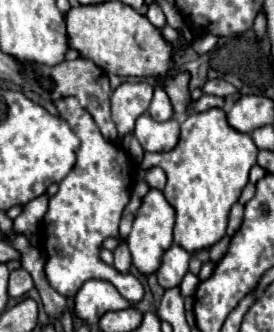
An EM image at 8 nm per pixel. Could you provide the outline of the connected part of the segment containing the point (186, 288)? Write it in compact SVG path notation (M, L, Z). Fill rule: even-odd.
M186 274L184 278L182 278L182 284L180 284L180 288L182 288L182 292L184 292L184 296L192 296L194 294L194 290L196 290L196 286L198 286L198 276L194 276L194 274Z

